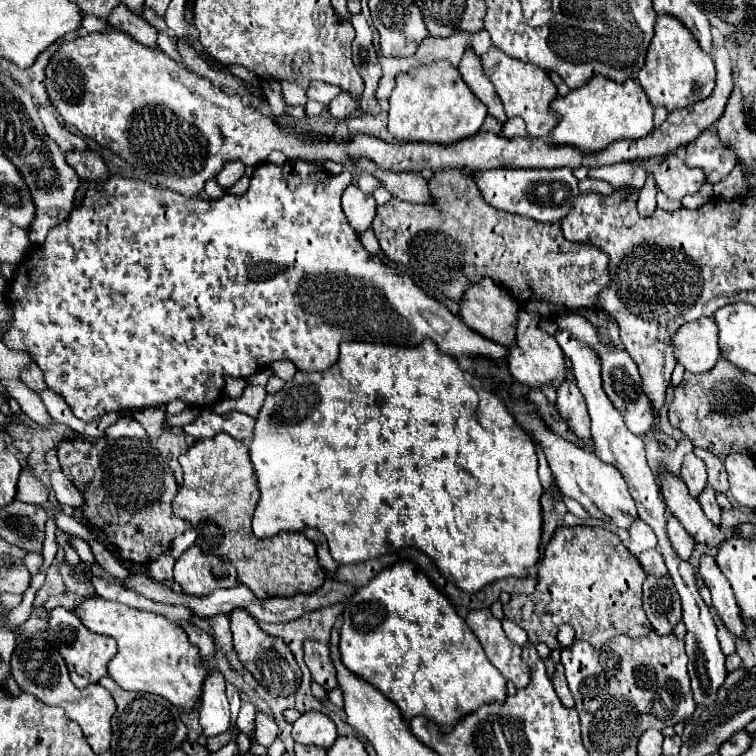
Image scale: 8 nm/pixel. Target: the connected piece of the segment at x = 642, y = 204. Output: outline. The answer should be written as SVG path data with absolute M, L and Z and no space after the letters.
M648 174L646 186L644 186L644 188L640 190L640 194L638 194L636 208L638 208L638 214L640 214L640 216L652 216L654 210L656 210L656 184L654 184L652 174Z

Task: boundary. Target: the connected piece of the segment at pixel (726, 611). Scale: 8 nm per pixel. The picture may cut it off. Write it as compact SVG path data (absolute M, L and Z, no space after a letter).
M708 554L700 556L698 574L702 576L704 584L712 592L712 606L718 612L718 616L722 618L724 626L734 634L742 634L744 622L740 622L740 608L736 606L736 598L732 594L730 582L724 578L720 568L716 566L716 558L708 556Z

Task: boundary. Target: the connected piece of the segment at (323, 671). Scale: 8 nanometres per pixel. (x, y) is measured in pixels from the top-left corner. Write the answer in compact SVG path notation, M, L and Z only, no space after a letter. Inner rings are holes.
M306 642L304 644L304 660L312 672L312 680L318 682L326 692L340 688L338 678L336 678L336 666L330 658L330 650L326 644Z

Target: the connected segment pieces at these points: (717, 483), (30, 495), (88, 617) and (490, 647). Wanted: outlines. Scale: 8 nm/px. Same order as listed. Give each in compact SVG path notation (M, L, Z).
M694 448L694 454L698 458L702 458L706 468L708 468L708 486L714 488L716 492L726 492L728 490L728 480L726 480L724 462L720 458L716 458L712 452L704 450L704 448Z
M22 472L18 480L18 494L16 500L28 502L28 504L44 504L48 500L48 490L42 488L42 482L32 476L30 472Z
M100 596L82 600L74 614L90 632L112 636L118 642L118 652L108 664L108 674L120 688L158 694L168 698L174 706L180 706L184 712L194 710L198 698L202 696L202 684L208 668L200 660L198 648L190 644L186 632L178 624L164 616L156 616L152 612L144 614L136 608L104 600Z
M484 608L468 612L466 624L482 644L488 660L502 672L502 676L512 680L516 688L524 688L530 682L528 666L524 666L520 658L520 646L504 636L500 620L494 618L488 608Z

